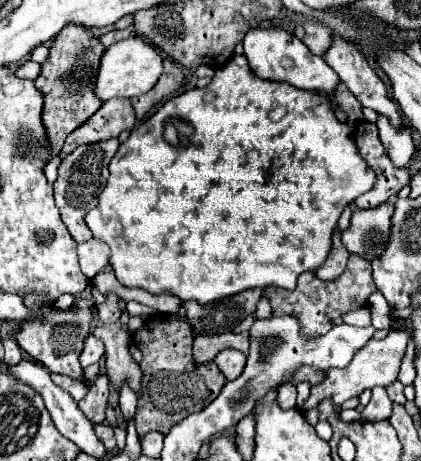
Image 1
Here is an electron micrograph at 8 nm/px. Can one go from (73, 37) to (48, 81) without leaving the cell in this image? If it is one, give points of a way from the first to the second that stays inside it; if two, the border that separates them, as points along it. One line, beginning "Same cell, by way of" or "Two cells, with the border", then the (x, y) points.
Same cell, by way of (63, 61)

